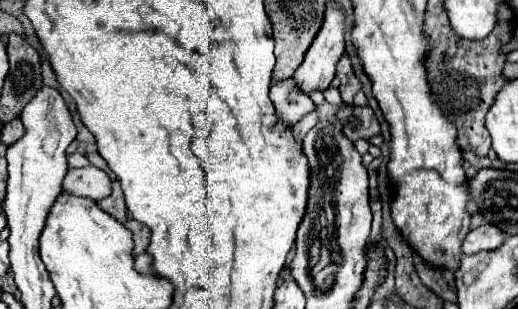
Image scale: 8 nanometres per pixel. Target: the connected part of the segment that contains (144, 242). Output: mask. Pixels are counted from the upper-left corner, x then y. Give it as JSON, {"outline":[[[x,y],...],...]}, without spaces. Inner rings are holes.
{"outline":[[[127,219],[123,225],[125,225],[127,229],[131,229],[131,231],[133,231],[133,241],[135,241],[133,255],[143,253],[143,251],[149,247],[149,237],[151,237],[151,231],[149,231],[145,225],[137,223],[135,219]]]}

